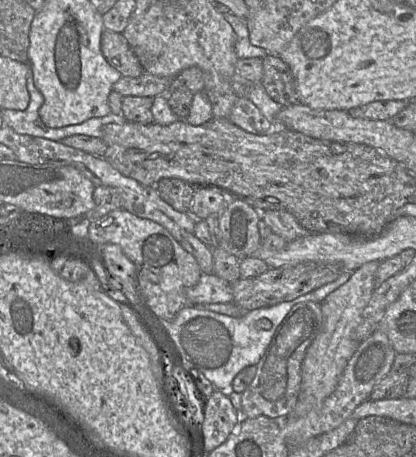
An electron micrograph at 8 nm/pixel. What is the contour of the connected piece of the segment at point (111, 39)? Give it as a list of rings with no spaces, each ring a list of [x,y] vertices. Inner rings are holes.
[[[104,29],[101,51],[106,61],[124,77],[138,77],[144,72],[122,33]]]

